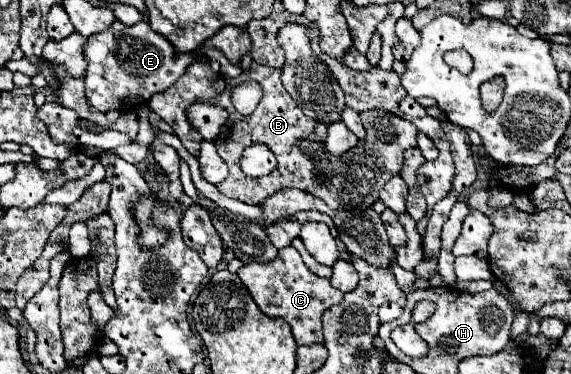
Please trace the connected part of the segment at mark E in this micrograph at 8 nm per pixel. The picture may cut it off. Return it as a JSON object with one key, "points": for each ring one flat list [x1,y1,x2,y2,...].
{"points":[[114,21,108,31,102,31,98,35,88,37,84,45,84,57,88,61,86,69,86,99,96,111,128,111,136,109,142,101,148,101,152,93,166,91,170,85,174,85,186,71,188,65,192,65,196,59,192,59,192,53,176,53,172,43,150,29,146,21,136,25,124,25,120,21]]}

